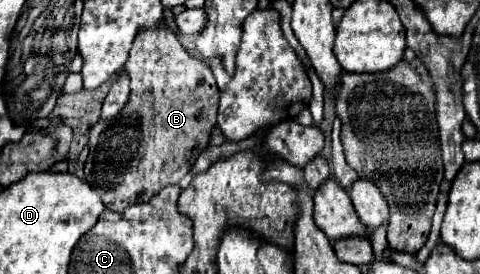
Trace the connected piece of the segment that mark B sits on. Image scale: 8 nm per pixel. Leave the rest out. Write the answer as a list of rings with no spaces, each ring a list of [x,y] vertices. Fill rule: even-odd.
[[[166,19],[158,27],[142,29],[132,45],[126,69],[132,79],[132,93],[122,111],[112,119],[100,119],[90,127],[90,157],[84,173],[94,185],[106,209],[120,211],[130,203],[152,199],[160,189],[178,185],[178,181],[192,169],[196,157],[208,147],[210,133],[216,125],[218,87],[210,67],[202,59],[192,59],[170,31]]]

